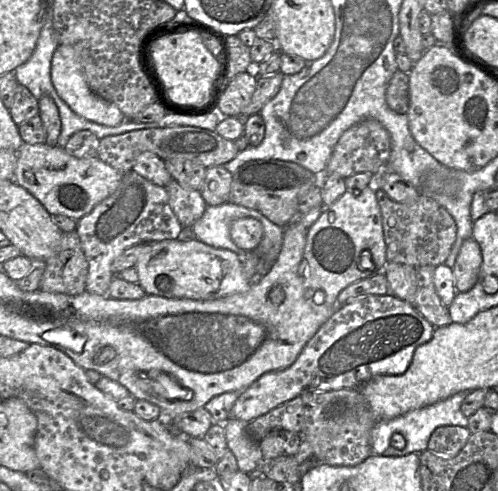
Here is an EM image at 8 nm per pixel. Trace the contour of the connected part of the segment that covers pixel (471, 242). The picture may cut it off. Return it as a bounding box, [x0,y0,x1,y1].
[452,237,482,292]

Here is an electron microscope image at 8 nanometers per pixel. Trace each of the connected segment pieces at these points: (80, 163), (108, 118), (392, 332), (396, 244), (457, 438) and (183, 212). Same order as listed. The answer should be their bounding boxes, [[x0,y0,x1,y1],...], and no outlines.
[[14,143,124,221],[51,44,126,126],[229,294,435,422],[376,188,457,269],[427,426,471,458],[165,179,207,227]]

